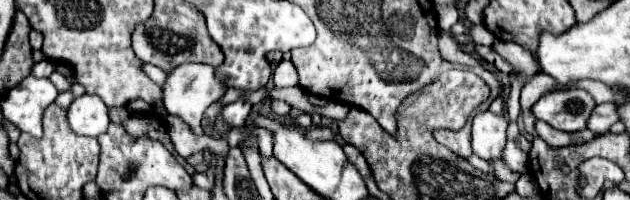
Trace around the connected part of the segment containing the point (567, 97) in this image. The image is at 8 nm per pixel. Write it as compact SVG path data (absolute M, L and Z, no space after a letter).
M572 89L572 91L552 91L542 95L532 105L532 111L536 119L546 121L554 129L572 133L586 129L594 107L596 101L588 91Z

